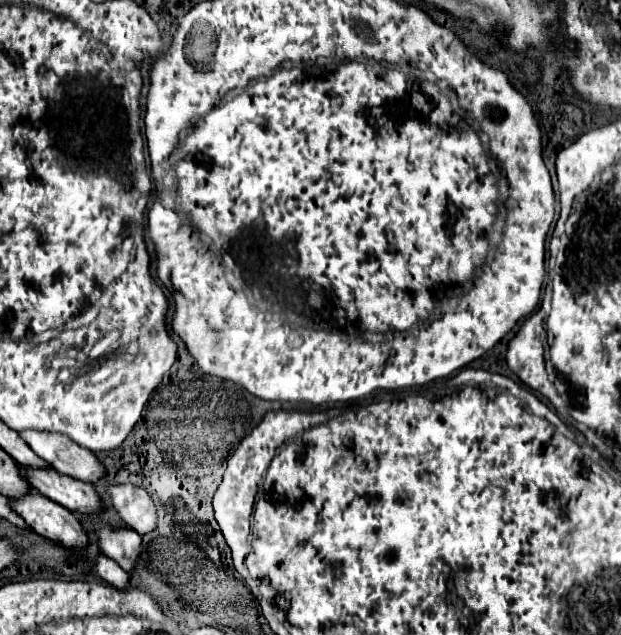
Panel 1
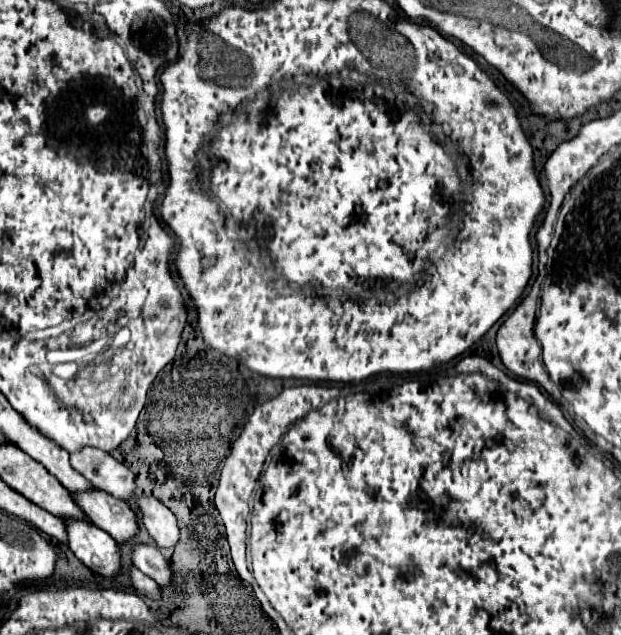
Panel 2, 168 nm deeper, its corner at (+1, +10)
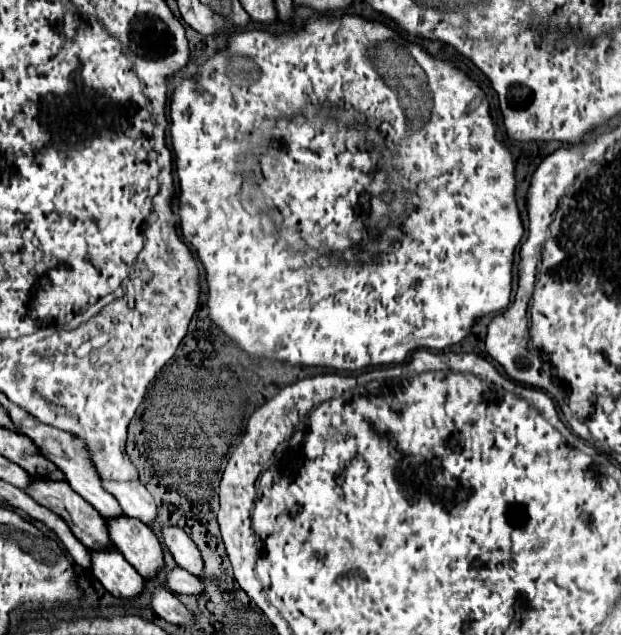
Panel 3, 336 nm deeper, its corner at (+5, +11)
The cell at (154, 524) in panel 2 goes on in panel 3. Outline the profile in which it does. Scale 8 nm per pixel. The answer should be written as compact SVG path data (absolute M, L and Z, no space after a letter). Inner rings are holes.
M175 526L163 528L163 542L181 568L191 572L193 576L203 576L201 552L195 546L195 542L181 528L175 528Z

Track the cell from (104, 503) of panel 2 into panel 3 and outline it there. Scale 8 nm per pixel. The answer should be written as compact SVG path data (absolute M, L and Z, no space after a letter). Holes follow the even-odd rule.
M121 516L115 520L107 520L109 534L115 548L135 566L135 570L145 578L151 580L163 570L163 548L159 536L139 520L129 516Z

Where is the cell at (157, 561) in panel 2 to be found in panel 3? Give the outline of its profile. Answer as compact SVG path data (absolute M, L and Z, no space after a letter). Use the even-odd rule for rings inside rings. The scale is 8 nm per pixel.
M173 568L167 572L167 584L175 594L193 594L193 596L201 596L205 592L205 584L201 582L201 578L189 574L183 568Z

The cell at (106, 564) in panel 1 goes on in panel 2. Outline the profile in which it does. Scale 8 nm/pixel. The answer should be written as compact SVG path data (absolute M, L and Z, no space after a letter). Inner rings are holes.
M129 567L129 577L131 577L133 587L135 587L141 595L151 597L151 599L159 599L159 585L157 585L151 577L143 575L137 567Z

